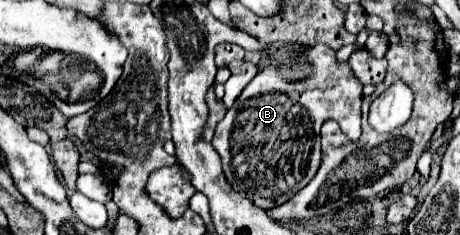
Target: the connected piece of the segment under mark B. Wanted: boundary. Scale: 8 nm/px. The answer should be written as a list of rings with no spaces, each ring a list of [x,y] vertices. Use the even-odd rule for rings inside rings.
[[[315,45],[301,49],[297,53],[299,61],[305,61],[313,73],[307,79],[301,81],[287,81],[285,73],[289,63],[273,61],[267,67],[263,67],[255,79],[241,91],[241,97],[233,103],[233,107],[227,109],[225,117],[215,127],[213,147],[219,153],[223,161],[223,173],[233,189],[239,193],[245,193],[249,201],[253,201],[257,207],[269,211],[275,205],[283,205],[293,197],[297,191],[301,191],[315,175],[319,163],[321,163],[321,143],[319,143],[319,129],[325,121],[333,119],[339,123],[343,133],[349,139],[357,139],[361,135],[361,99],[363,99],[363,85],[353,75],[349,63],[337,63],[335,51],[327,45]]]

